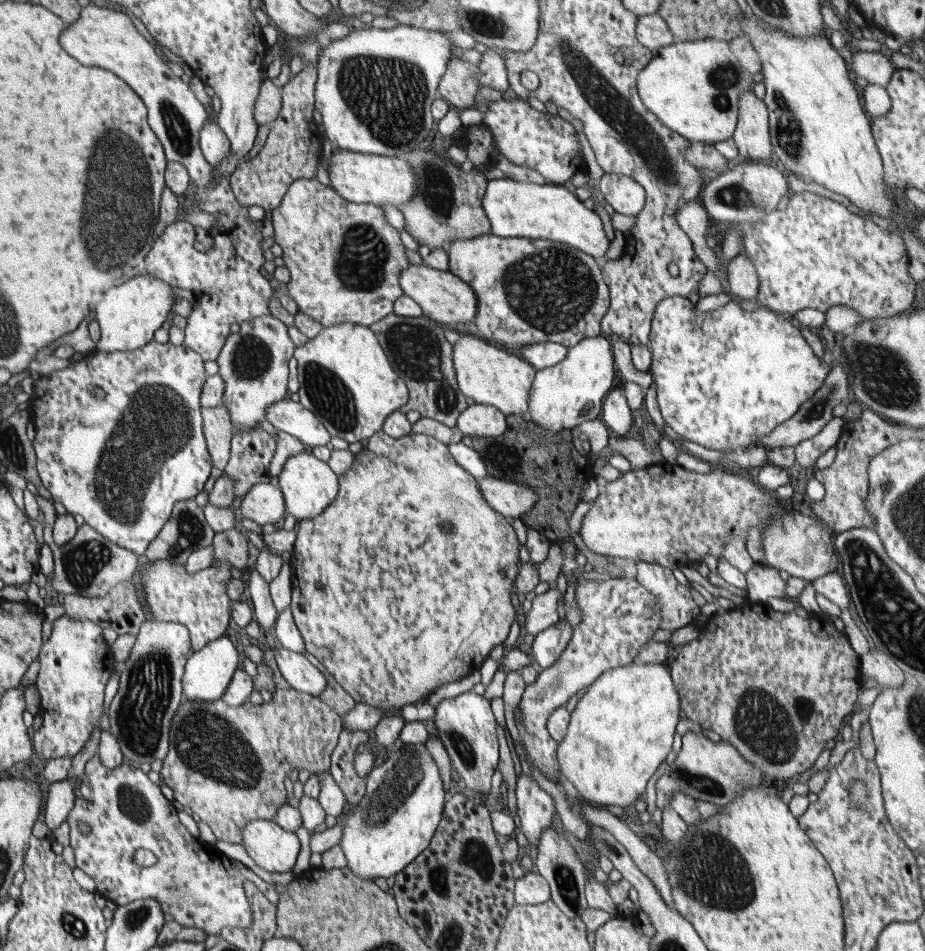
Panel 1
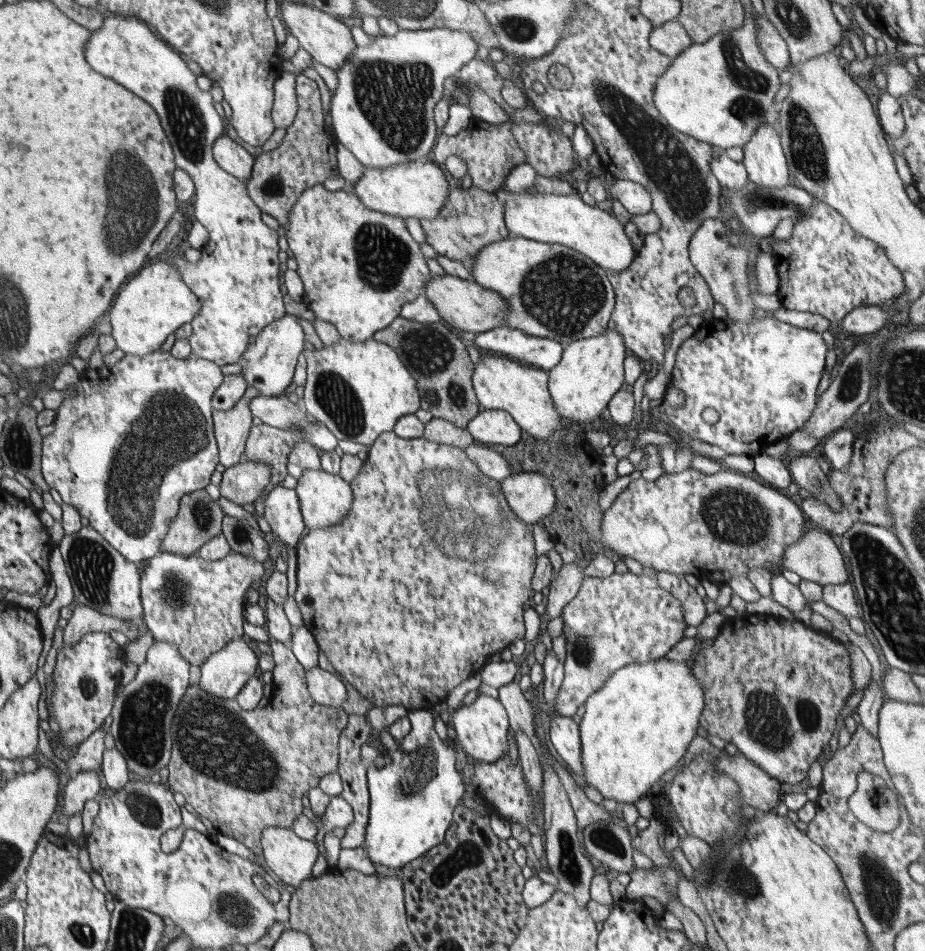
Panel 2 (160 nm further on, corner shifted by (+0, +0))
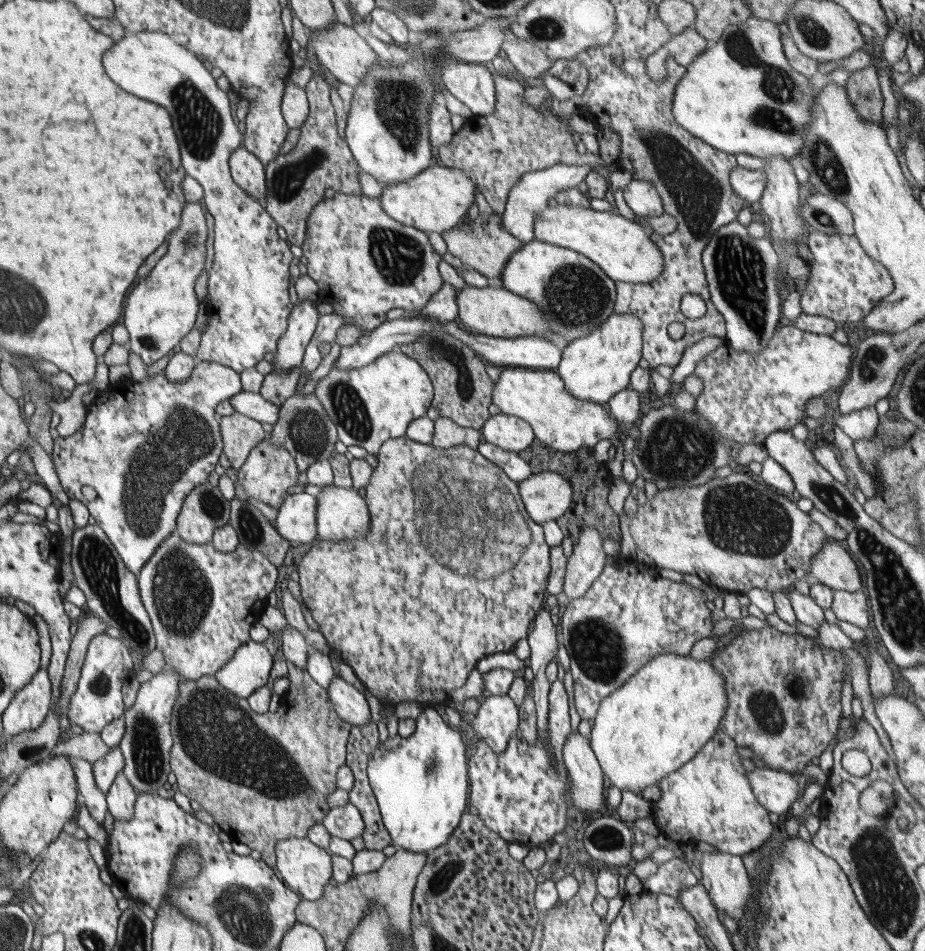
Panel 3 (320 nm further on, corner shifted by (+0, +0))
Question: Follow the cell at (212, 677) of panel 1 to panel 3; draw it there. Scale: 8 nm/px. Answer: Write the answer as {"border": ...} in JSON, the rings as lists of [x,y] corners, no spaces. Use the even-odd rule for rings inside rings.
{"border":[[[251,638],[213,677],[230,690],[230,694],[248,698],[256,689],[271,685],[270,671],[274,661],[268,649]]]}

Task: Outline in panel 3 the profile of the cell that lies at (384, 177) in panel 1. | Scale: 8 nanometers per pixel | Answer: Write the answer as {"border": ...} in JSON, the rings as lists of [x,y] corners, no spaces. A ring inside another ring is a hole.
{"border":[[[432,164],[410,180],[383,186],[378,202],[385,214],[397,222],[424,233],[442,235],[458,226],[458,222],[464,223],[464,218],[469,216],[468,210],[476,203],[476,190],[479,190],[477,182],[463,170]]]}

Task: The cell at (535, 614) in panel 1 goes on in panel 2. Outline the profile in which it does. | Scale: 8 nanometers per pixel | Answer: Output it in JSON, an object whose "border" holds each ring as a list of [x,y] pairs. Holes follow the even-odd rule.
{"border":[[[576,562],[563,563],[555,578],[549,584],[548,598],[545,601],[546,613],[544,619],[558,618],[563,608],[578,594],[583,583],[584,567]]]}

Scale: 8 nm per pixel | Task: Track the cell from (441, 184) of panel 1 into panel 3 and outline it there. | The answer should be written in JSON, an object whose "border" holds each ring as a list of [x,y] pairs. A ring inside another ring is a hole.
{"border":[[[492,214],[488,218],[478,215],[476,220],[464,218],[464,223],[458,222],[458,226],[446,233],[442,233],[448,252],[460,259],[463,267],[473,269],[488,278],[502,279],[502,271],[506,263],[510,261],[510,255],[515,250],[522,249],[523,243],[510,233],[506,233],[502,225],[502,215]]]}

